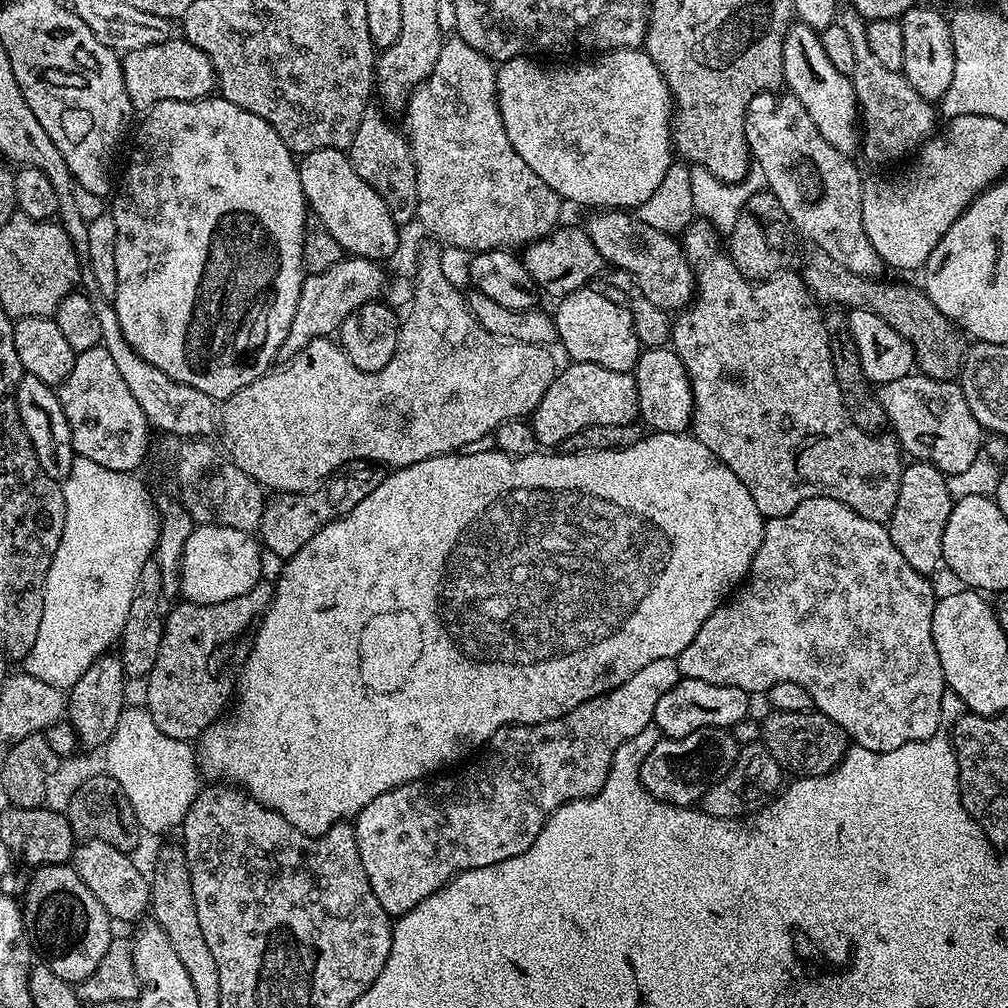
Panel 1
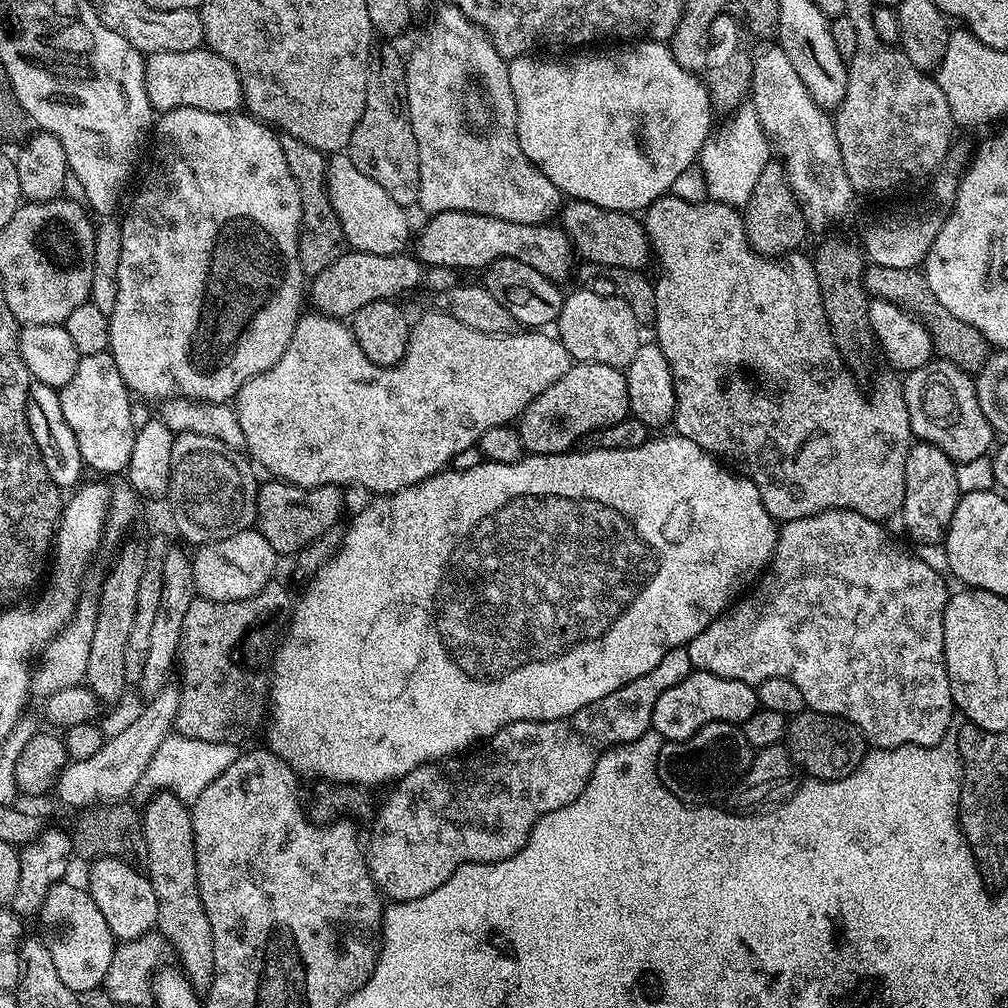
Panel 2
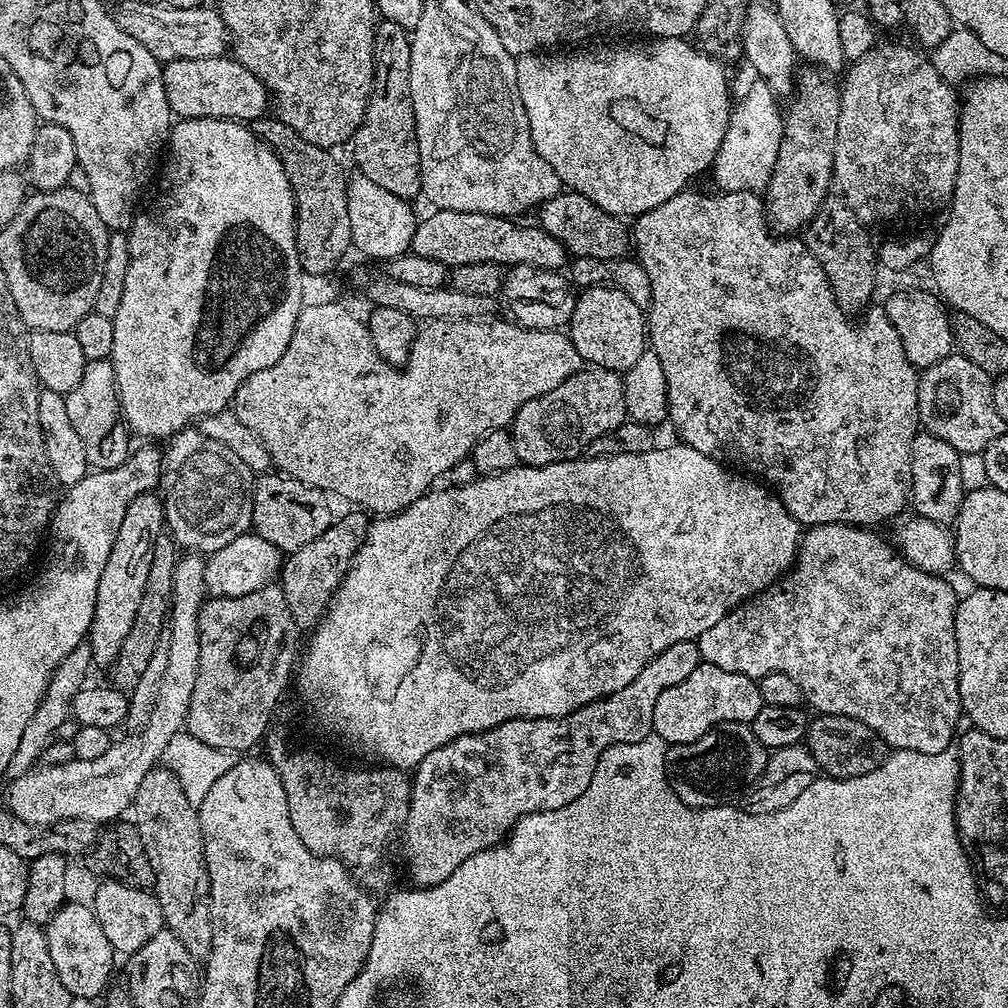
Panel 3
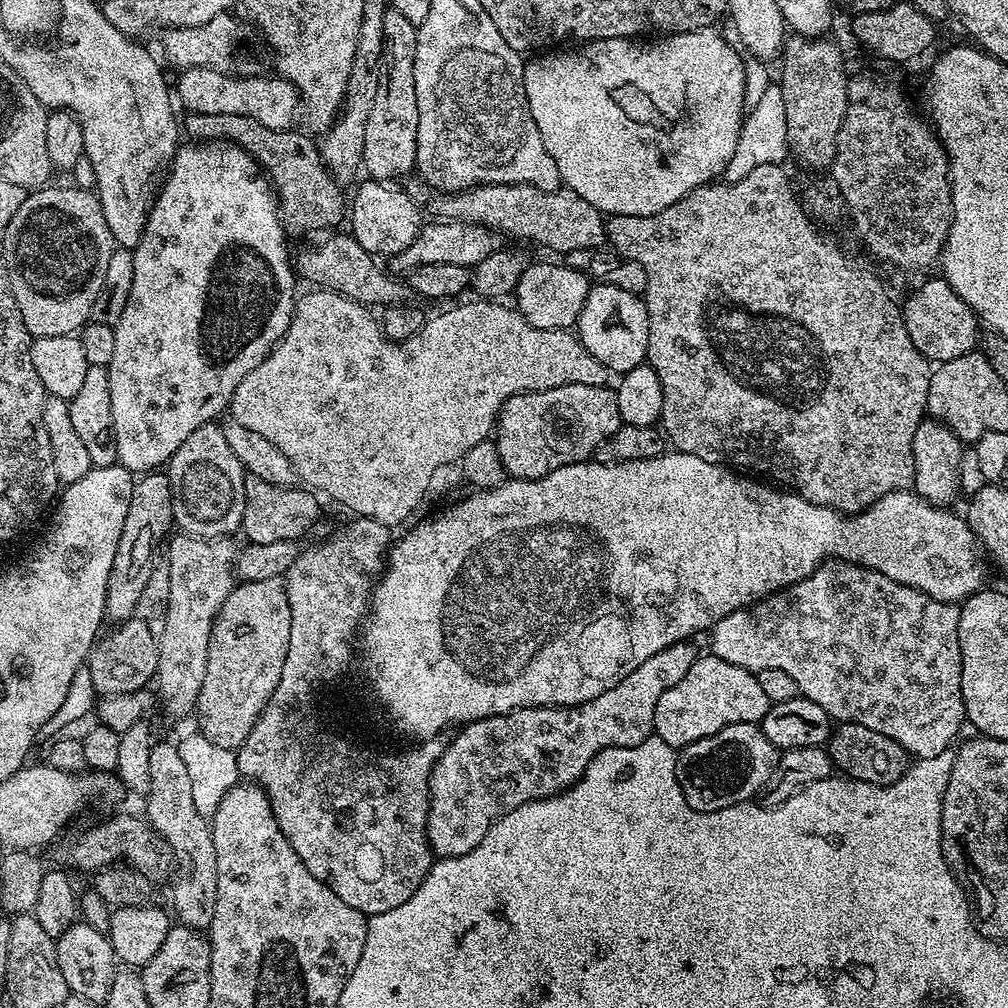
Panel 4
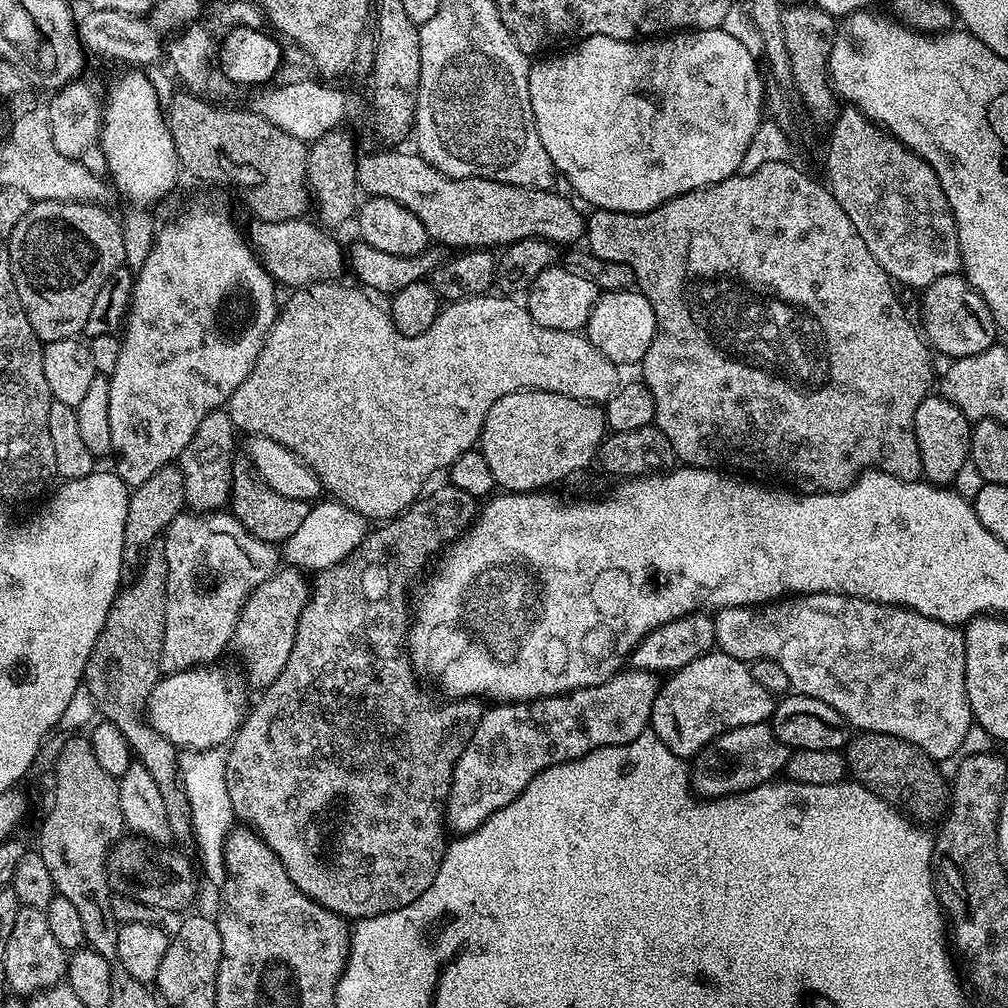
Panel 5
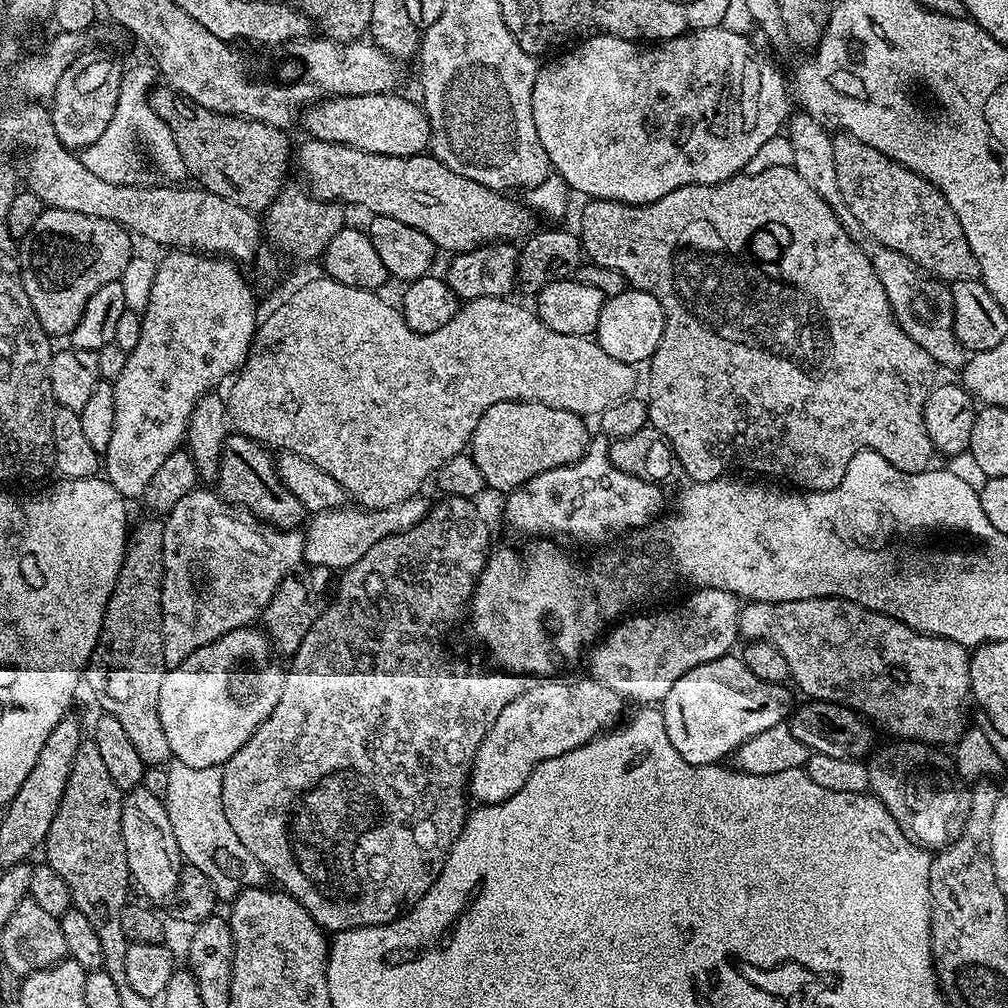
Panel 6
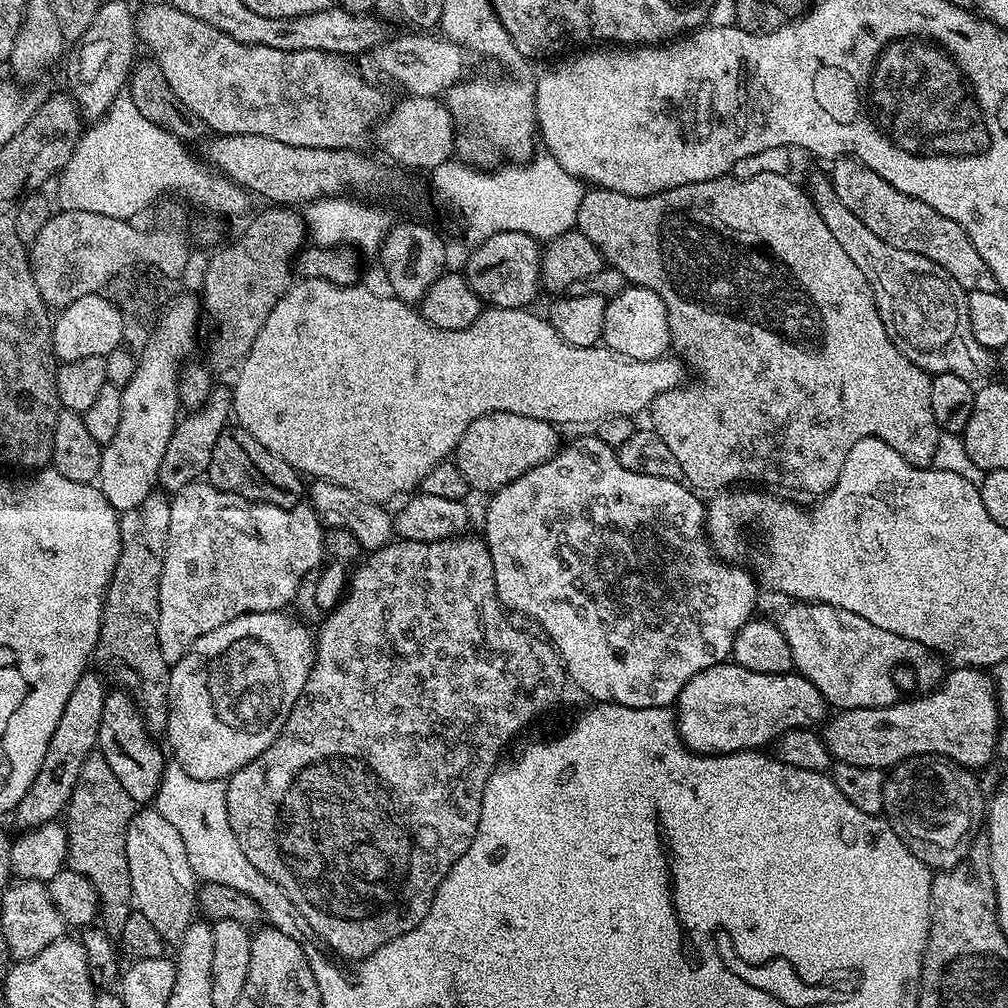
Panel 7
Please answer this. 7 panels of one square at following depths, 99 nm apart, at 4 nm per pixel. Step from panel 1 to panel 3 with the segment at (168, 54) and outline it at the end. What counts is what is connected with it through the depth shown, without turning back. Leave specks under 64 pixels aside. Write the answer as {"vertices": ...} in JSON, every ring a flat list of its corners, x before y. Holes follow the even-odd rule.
{"vertices":[[227,55,193,60,169,60,163,65,164,90,177,117,218,118,237,122,253,122,270,104,270,93,264,83,246,66]]}

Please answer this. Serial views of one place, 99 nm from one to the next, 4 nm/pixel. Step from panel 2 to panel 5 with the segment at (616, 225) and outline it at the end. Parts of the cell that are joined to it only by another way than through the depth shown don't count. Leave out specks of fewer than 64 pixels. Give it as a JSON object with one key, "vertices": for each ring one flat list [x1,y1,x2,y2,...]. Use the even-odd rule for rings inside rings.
{"vertices":[[384,151,388,152,372,152,357,159,357,185,363,191,365,188,368,196,390,198,406,206,406,210,426,226,429,237,445,249,496,250,519,240,537,238,563,246,585,239,585,213,580,213,556,190,519,188,477,176,454,178,442,174,442,170,426,162,415,151]]}

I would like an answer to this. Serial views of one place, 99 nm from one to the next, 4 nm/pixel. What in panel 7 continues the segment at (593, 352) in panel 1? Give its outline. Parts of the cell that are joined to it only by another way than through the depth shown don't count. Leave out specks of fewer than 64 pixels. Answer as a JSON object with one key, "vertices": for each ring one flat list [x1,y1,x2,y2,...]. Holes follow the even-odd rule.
{"vertices":[[626,286,608,300,604,323,603,347,631,360,658,360,669,351,672,342,666,306,654,290]]}

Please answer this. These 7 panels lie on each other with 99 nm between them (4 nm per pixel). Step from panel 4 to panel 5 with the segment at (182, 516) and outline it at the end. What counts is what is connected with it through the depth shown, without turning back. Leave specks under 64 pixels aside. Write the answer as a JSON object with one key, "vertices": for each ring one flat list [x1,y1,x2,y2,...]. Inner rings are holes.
{"vertices":[[217,410,206,414,206,418,202,418,202,426,198,426,198,430,194,430,194,434,190,438,190,442,182,450,182,454,178,458,178,466,182,470,182,478,184,479,184,502,185,505,193,512,219,512,229,503,232,495,232,462,234,453,237,451,238,440,236,444,237,429,233,428,232,420,228,417,227,411]]}

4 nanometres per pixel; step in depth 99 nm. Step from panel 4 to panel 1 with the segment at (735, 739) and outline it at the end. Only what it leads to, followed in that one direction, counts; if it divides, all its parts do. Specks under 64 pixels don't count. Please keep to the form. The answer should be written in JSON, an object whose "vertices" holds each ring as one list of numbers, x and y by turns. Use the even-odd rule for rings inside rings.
{"vertices":[[703,728,679,738,662,738,640,762,640,781,654,798,680,808,699,805,700,800,734,766,741,745,727,728]]}

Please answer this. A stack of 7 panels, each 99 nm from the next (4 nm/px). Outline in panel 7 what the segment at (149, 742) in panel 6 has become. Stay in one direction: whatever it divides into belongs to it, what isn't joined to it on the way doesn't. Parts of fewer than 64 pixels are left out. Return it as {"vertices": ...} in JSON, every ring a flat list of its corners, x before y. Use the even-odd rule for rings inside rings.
{"vertices":[[154,490,134,506,134,510,119,513,120,553,114,566,114,574,108,583,108,592,104,595,104,613,100,619,100,637,94,653,95,663,104,667,103,675,113,680,117,689,128,693,144,715,144,725,153,734,168,731,168,683,170,665,162,658,158,646,158,594,164,565,166,538,170,530,170,496,163,490]]}

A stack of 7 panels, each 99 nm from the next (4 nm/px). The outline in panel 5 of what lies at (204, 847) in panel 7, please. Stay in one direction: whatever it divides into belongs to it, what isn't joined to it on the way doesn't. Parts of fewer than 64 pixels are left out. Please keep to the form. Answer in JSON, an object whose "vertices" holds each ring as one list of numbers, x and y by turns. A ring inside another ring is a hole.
{"vertices":[[223,747,207,748,201,752,184,750,179,753,180,762,180,787,184,789,190,814,192,815,191,835,196,835,196,848,200,851,200,864,204,867,204,876,215,886,223,885,228,871,224,865,224,842,234,824,232,807,230,806,230,790,226,790,226,758,227,751]]}

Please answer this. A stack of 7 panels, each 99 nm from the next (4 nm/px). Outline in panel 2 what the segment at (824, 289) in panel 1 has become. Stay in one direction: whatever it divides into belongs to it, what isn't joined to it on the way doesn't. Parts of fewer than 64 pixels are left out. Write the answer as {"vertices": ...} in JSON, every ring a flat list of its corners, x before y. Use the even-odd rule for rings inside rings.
{"vertices":[[871,263,865,267,862,278,864,289,871,299,888,301,898,305,904,312,919,320,931,336,932,349,939,359,949,361,969,374,979,371,990,355,988,340,974,326,954,317,946,306,930,290,927,275,917,267,878,266]]}

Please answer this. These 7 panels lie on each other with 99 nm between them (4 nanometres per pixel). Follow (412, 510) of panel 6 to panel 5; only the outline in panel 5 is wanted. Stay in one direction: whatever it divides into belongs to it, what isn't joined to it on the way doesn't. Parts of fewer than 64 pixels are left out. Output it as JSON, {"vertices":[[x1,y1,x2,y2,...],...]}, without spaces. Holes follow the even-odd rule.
{"vertices":[[328,498,311,505,302,526,298,526,298,530,294,530,294,534,290,534,290,538,284,541,282,556,291,567,315,574,346,559,363,542,369,531,369,521,358,514,358,510,350,510,350,506,340,500]]}

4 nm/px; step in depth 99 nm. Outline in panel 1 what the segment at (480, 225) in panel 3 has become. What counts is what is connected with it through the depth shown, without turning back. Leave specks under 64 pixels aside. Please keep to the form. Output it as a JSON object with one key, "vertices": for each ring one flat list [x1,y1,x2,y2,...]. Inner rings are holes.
{"vertices":[[557,227,549,236,542,237,523,249,522,259,530,278,536,283,541,293,549,292,555,298,569,296,585,287,592,279,606,268,602,254,590,242,587,231,580,228]]}

